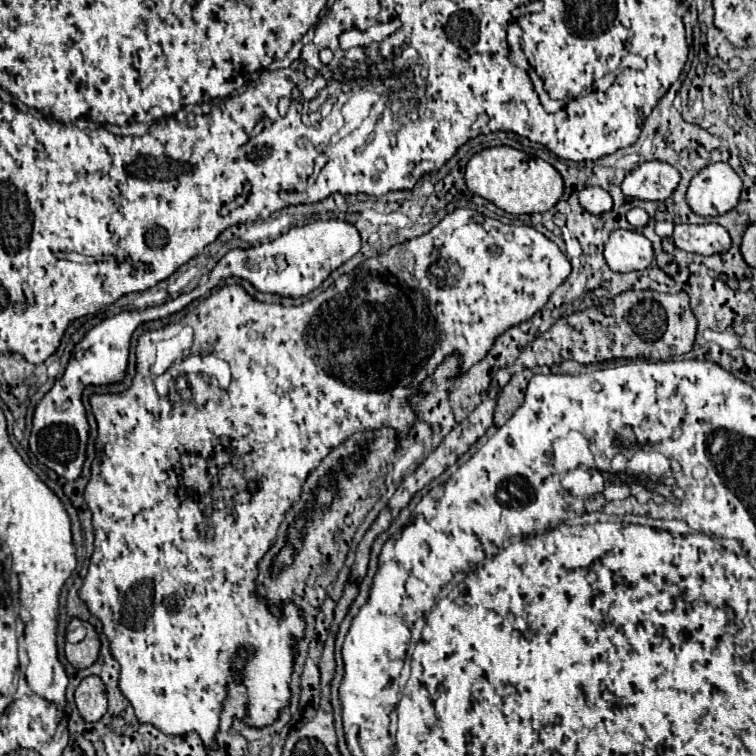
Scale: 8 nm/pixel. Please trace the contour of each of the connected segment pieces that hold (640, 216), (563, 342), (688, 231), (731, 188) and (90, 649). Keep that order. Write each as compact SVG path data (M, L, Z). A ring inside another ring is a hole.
M632 208L628 214L626 214L628 222L634 226L634 228L644 228L644 224L648 224L648 214L646 210L642 208Z
M654 290L640 292L622 292L614 296L604 306L586 308L582 312L574 312L566 318L560 318L550 330L540 334L532 344L528 344L516 364L514 372L522 372L524 368L534 366L552 366L560 364L562 356L576 360L580 364L596 364L612 358L654 358L654 360L670 360L674 356L688 354L696 336L696 320L688 304L688 294L660 294Z
M677 224L674 226L675 245L686 252L696 254L722 254L730 248L730 234L720 224Z
M726 162L708 164L690 182L686 202L698 216L720 216L738 204L740 176Z
M72 618L72 622L68 624L68 630L74 630L78 626L84 626L86 628L86 638L78 644L70 644L66 642L66 658L68 662L74 666L74 668L88 668L96 662L98 658L98 652L100 652L100 640L98 640L98 634L94 630L94 626L90 626L88 622L82 622L78 618Z

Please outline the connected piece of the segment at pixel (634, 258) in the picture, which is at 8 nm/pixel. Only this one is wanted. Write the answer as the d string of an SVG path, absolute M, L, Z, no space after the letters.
M614 230L604 248L604 258L614 272L644 270L652 262L652 244L638 230Z

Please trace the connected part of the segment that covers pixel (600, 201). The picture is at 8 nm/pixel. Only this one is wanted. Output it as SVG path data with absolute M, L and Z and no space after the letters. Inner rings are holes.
M588 186L578 194L578 202L580 206L590 212L590 214L602 214L608 212L612 208L612 198L606 190L598 188L598 186Z

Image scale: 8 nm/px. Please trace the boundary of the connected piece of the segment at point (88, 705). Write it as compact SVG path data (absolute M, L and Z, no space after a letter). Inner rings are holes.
M98 676L84 678L74 692L74 700L84 722L98 722L108 706L106 688Z

